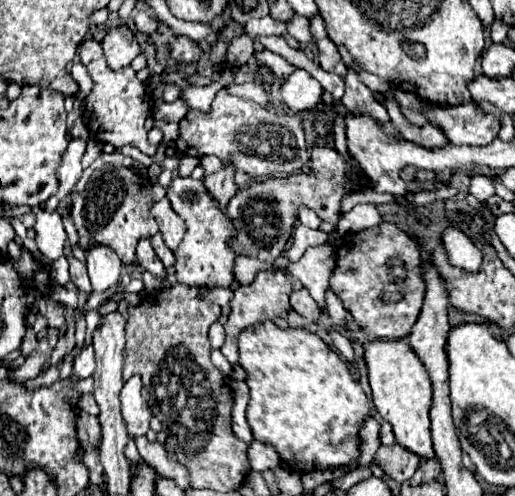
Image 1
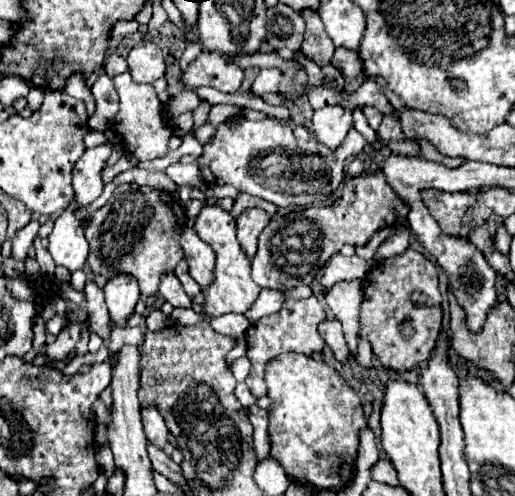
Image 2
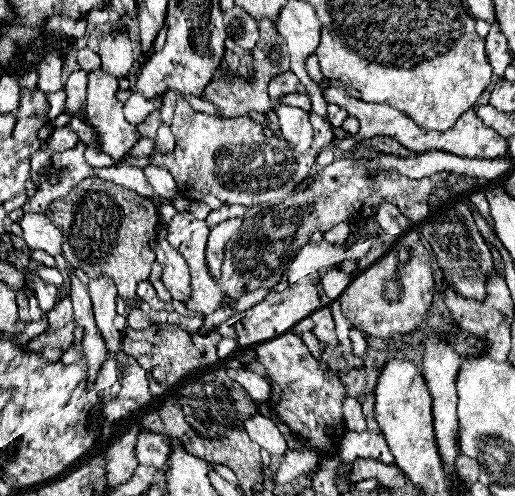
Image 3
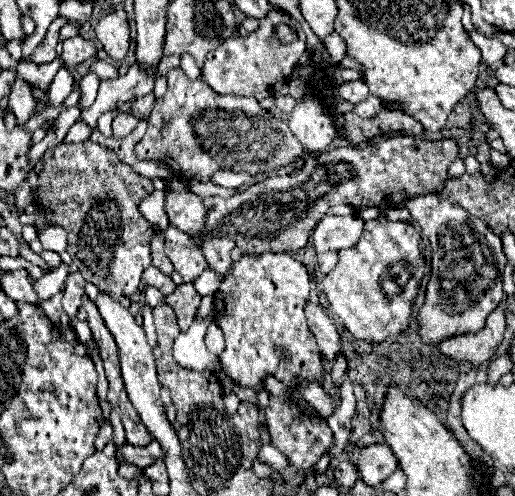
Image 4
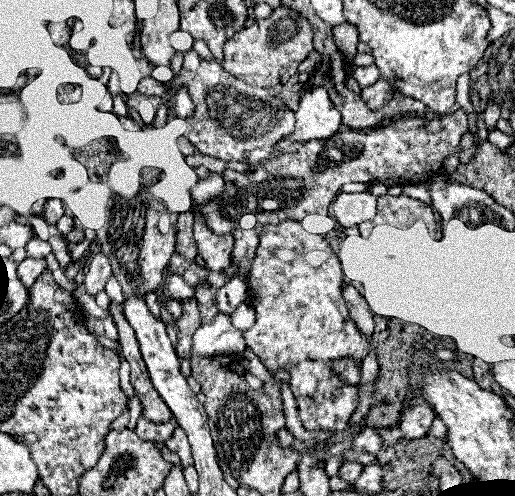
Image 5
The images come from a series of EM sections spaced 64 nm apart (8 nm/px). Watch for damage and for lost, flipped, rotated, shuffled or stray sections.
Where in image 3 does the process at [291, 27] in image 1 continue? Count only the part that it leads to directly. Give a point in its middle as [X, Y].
[314, 70]

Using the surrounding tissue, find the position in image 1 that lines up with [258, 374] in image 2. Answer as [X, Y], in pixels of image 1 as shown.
[237, 345]

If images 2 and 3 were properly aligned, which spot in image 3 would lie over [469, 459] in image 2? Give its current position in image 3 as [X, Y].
[458, 423]

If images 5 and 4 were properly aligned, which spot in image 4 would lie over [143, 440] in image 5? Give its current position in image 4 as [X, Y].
[117, 463]

